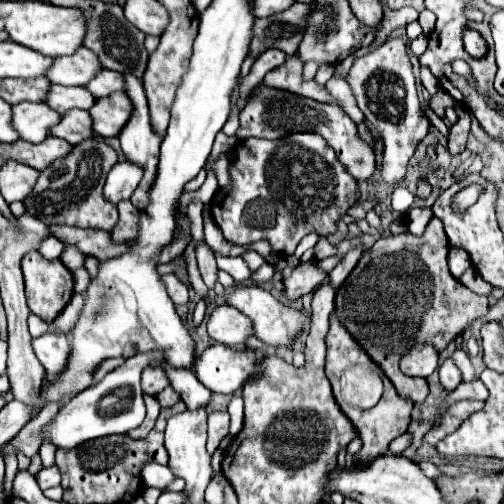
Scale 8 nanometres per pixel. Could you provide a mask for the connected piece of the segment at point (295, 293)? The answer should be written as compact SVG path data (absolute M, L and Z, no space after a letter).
M313 260L303 262L301 266L297 266L293 270L291 278L283 280L283 284L285 284L285 296L289 300L297 300L303 294L315 292L325 282L325 278L327 278L327 272L323 272L321 268L317 268Z

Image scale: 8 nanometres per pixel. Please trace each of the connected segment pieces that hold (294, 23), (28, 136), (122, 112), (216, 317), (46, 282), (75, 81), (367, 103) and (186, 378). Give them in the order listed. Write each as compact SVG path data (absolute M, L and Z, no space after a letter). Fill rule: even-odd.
M295 2L285 12L255 20L255 36L251 40L249 54L259 56L269 48L281 48L285 54L295 54L301 36L305 34L305 20L309 18L309 4Z
M19 102L13 106L13 126L27 142L39 144L49 136L49 128L61 122L61 114L45 102Z
M115 92L107 98L99 98L89 110L93 118L93 130L103 138L119 136L125 120L129 120L133 112L131 104L133 102L129 100L129 96L125 96L125 92Z
M219 306L211 312L209 318L211 338L225 346L239 346L245 344L253 336L253 326L247 316L243 316L233 306Z
M39 252L23 258L25 294L33 314L53 322L73 296L73 276L61 260L45 260Z
M81 46L73 56L55 58L55 64L47 72L47 78L53 84L63 86L85 86L97 72L101 72L101 62L95 52Z
M387 38L387 42L357 58L349 70L349 84L357 98L357 106L365 114L367 126L377 132L383 140L383 166L381 178L395 188L405 178L407 162L413 156L417 142L427 134L429 120L423 116L419 108L419 98L415 90L415 76L407 54L407 44L401 38Z
M165 366L171 386L179 392L181 400L187 404L189 410L193 408L207 408L211 402L211 392L197 380L197 376L189 370L175 370Z

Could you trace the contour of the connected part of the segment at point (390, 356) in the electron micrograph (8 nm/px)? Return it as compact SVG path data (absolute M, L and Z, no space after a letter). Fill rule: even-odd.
M433 218L423 232L423 236L413 236L409 232L379 238L373 248L369 248L359 264L353 268L349 278L343 282L335 296L335 310L341 324L351 332L351 336L365 348L365 352L377 362L387 378L393 382L401 396L411 398L413 402L423 402L429 394L429 386L425 378L409 378L399 370L399 358L417 342L431 342L437 350L447 348L473 320L483 318L489 310L489 302L485 296L479 296L465 288L459 280L455 280L447 266L449 240L445 230L441 228L441 220Z

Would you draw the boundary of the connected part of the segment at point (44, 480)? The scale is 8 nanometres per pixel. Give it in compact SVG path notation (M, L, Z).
M51 466L51 468L43 468L39 474L37 474L37 482L41 486L41 490L47 490L51 486L59 486L61 484L61 472L57 466Z

